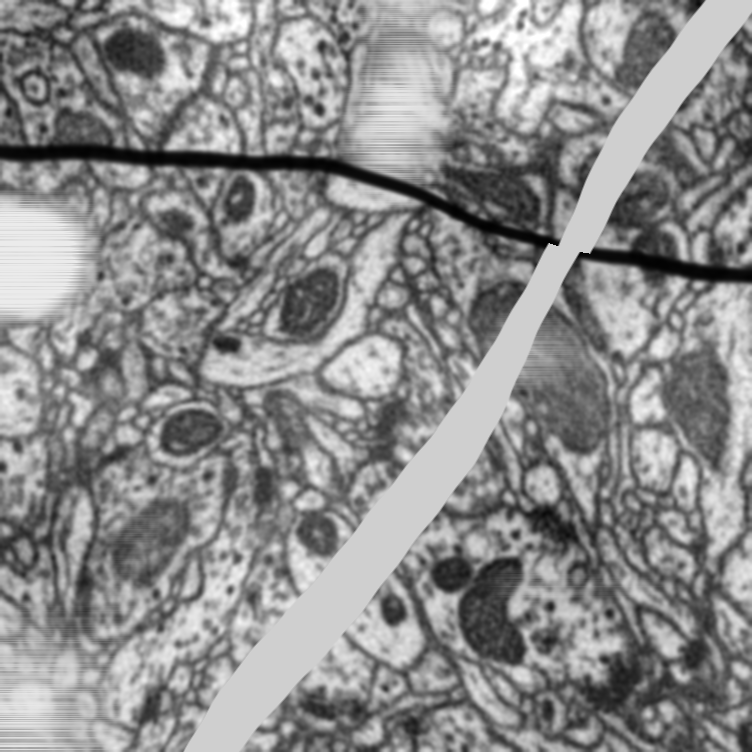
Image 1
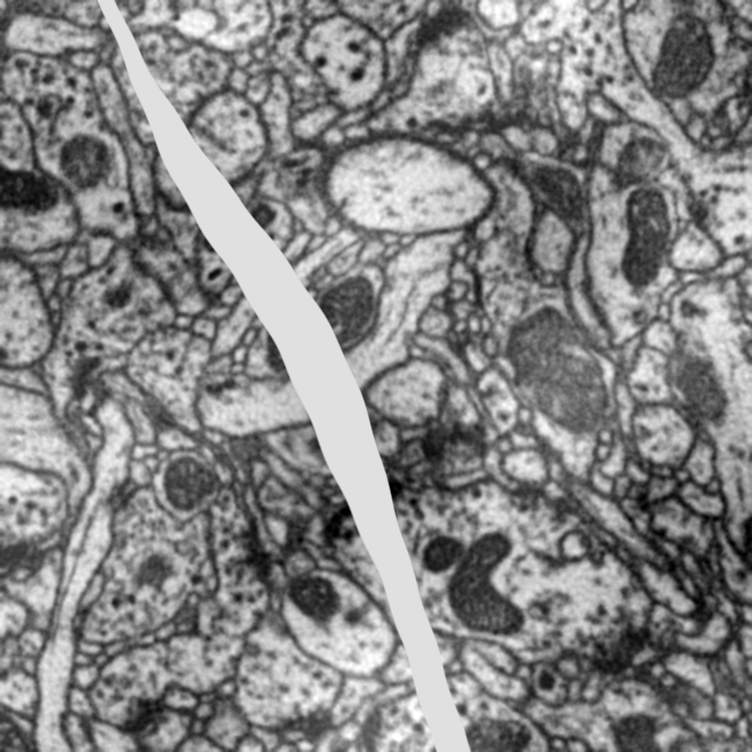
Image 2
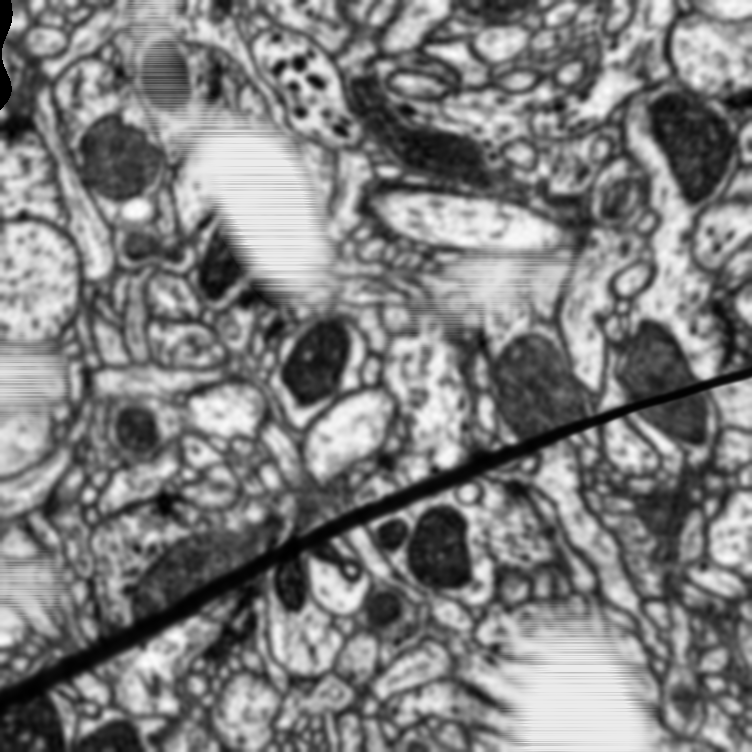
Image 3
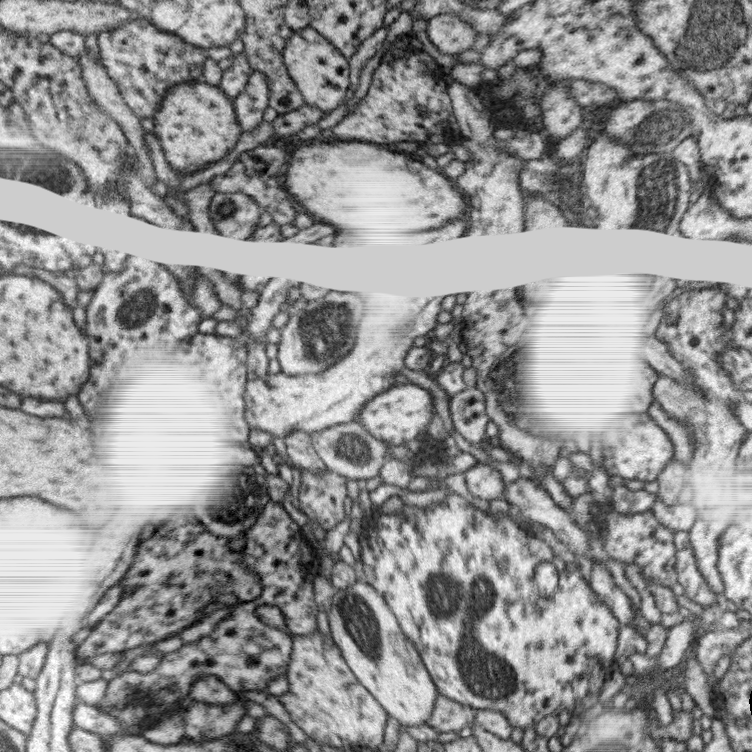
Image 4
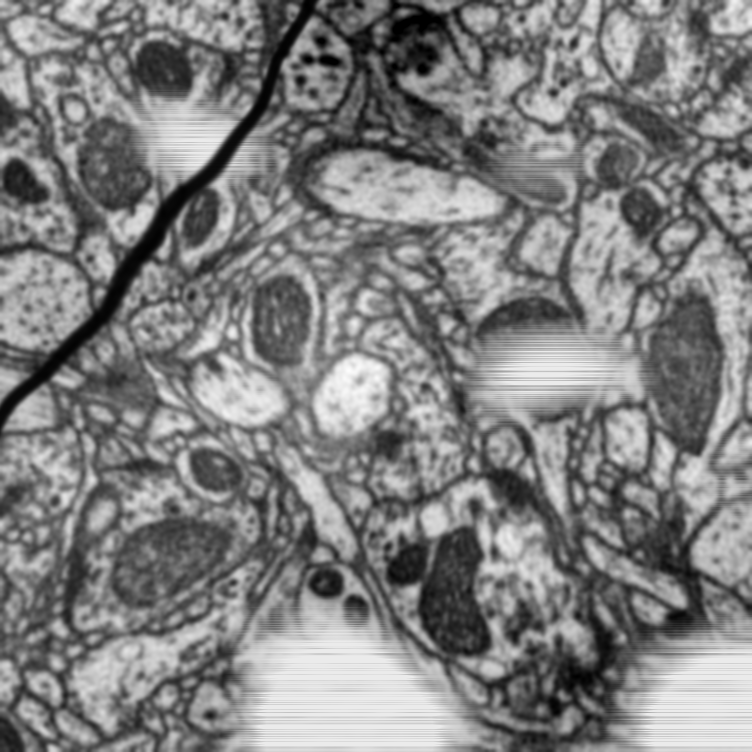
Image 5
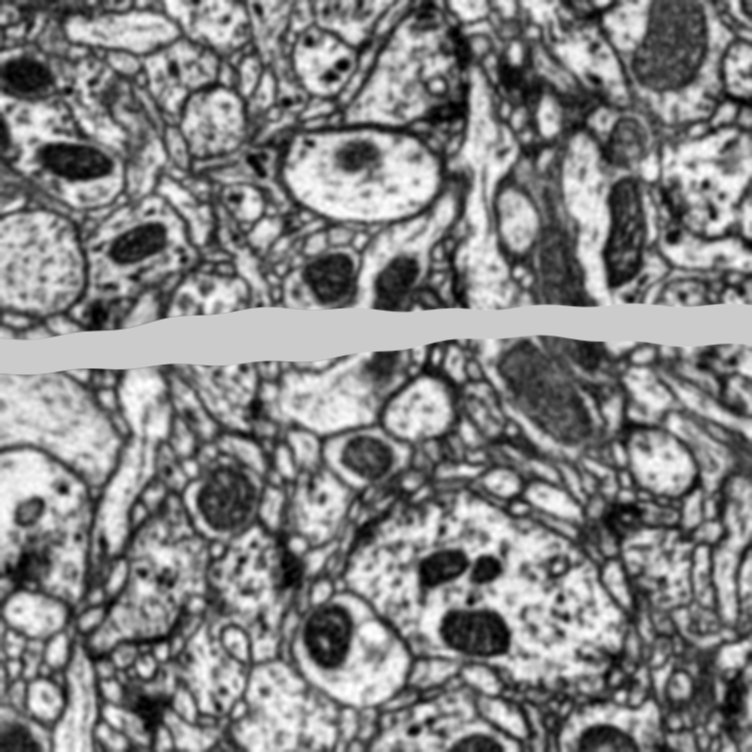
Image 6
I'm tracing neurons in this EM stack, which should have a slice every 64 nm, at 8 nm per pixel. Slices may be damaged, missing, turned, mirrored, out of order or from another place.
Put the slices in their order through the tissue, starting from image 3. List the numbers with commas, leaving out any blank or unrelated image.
3, 5, 1, 2, 4, 6

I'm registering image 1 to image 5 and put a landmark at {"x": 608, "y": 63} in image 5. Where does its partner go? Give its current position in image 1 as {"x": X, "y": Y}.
{"x": 595, "y": 59}

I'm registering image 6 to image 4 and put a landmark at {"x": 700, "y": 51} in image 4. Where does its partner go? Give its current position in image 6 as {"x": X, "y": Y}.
{"x": 658, "y": 68}

